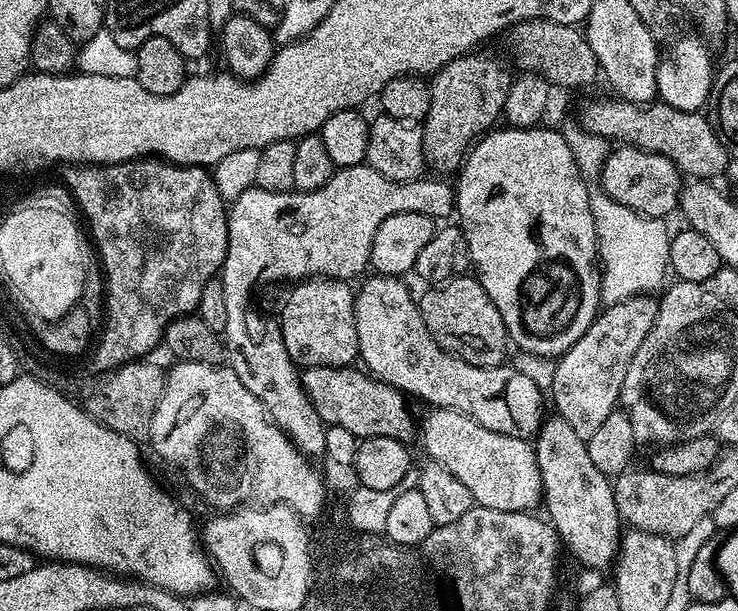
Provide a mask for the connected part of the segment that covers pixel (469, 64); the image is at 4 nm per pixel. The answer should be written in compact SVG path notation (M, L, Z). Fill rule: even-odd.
M469 54L452 60L431 77L430 110L424 115L424 158L440 172L455 173L472 145L501 119L512 86L509 65L492 56ZM493 123L493 124L492 124ZM492 124L492 125L491 125Z

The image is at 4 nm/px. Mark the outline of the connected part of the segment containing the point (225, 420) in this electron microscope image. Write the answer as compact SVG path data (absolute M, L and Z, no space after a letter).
M185 360L173 363L173 365L172 369L170 367L167 369L162 398L154 410L154 418L150 422L150 430L147 434L147 439L152 440L153 450L166 463L173 464L174 467L181 468L184 471L184 476L188 479L189 486L210 507L216 508L212 510L235 510L241 506L267 506L281 503L285 508L293 508L296 515L301 518L318 515L324 508L324 480L316 473L316 468L312 465L315 463L305 453L301 452L293 440L272 421L272 417L264 409L262 401L254 398L254 394L250 394L250 390L246 390L246 386L242 386L239 378L232 373L231 367L218 364L203 364L202 362L186 362Z

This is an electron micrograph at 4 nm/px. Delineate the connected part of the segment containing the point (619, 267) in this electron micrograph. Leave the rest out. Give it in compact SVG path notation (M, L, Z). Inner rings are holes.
M603 190L589 191L590 210L594 214L596 227L596 243L598 245L598 264L602 269L600 277L600 298L605 305L618 304L629 300L631 296L642 296L655 293L660 283L665 283L664 275L669 275L668 241L670 231L663 219L655 216L644 216L640 212L622 206L614 198L610 198Z

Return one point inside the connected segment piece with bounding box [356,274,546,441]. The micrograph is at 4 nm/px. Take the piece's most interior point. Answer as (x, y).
(396, 345)

